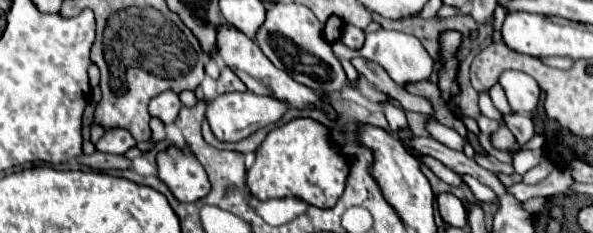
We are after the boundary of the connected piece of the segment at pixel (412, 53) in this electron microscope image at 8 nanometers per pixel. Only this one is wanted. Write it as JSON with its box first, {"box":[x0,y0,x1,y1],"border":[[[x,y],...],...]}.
{"box":[332,29,433,87],"border":[[[379,29],[375,33],[369,33],[361,51],[353,51],[340,41],[333,43],[332,49],[338,58],[351,60],[354,57],[360,56],[379,63],[399,87],[405,87],[405,85],[417,83],[417,81],[427,81],[431,77],[431,73],[433,73],[433,59],[425,51],[421,41],[415,35],[407,35],[407,33],[401,33],[401,31]]]}

